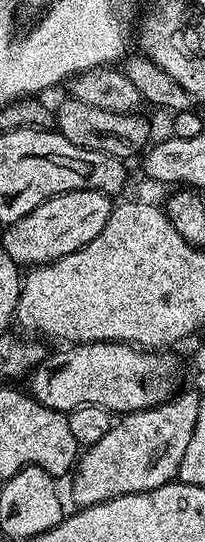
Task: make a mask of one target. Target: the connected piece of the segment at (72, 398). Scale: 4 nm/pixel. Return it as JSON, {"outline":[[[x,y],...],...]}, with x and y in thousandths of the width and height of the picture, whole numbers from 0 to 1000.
{"outline":[[[420,629],[278,644],[293,644],[278,651],[239,649],[220,657],[127,703],[132,723],[190,747],[215,747],[229,755],[322,766],[346,755],[454,747],[517,751],[551,766],[600,766],[741,755],[761,747],[815,747],[863,723],[878,681],[859,675],[859,659],[839,648],[727,648],[659,637],[610,637],[600,629]]]}

